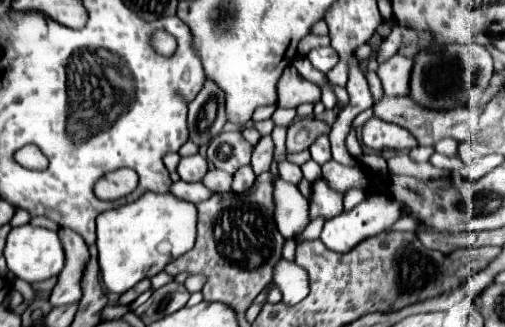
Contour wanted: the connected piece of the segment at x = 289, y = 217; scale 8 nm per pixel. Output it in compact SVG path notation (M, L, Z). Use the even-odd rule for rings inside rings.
M276 178L274 182L274 222L284 238L294 238L308 226L308 202L296 184Z

